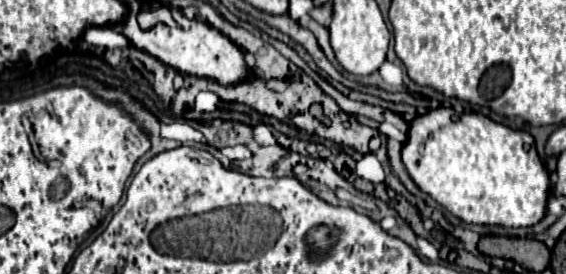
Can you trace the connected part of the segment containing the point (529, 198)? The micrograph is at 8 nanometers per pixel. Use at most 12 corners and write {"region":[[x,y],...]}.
{"region":[[438,107],[412,181],[466,223],[528,227],[550,177],[534,137]]}

